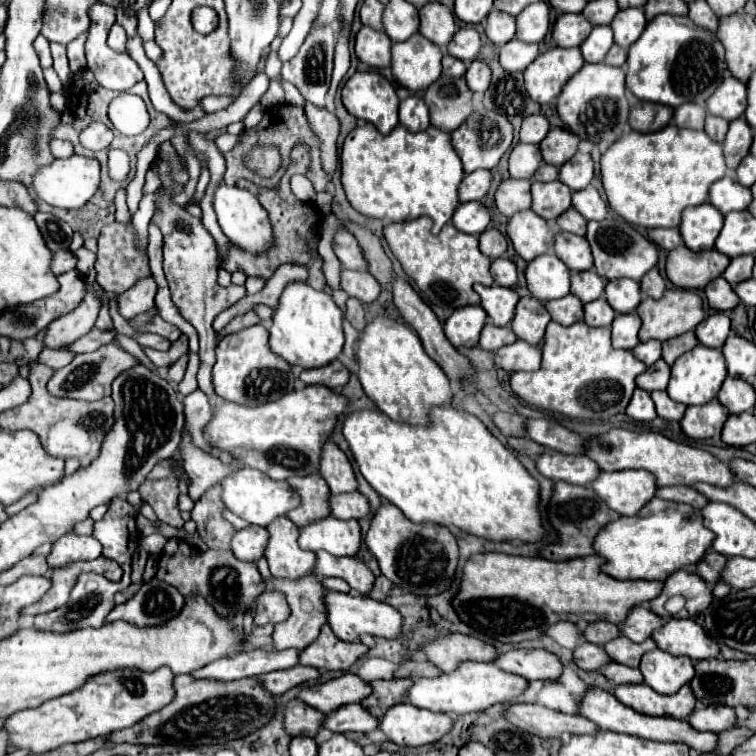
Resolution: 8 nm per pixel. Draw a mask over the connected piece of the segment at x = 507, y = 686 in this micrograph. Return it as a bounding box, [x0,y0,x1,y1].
[409,662,529,714]

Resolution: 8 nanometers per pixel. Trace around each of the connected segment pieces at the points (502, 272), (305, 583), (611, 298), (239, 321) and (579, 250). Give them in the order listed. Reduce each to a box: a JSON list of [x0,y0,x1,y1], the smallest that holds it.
[[491,258,517,288],[273,576,327,650],[605,278,641,314],[217,316,261,338],[553,230,593,272]]

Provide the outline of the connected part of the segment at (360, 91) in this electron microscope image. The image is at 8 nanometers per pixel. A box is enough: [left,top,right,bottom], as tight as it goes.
[341,72,399,134]

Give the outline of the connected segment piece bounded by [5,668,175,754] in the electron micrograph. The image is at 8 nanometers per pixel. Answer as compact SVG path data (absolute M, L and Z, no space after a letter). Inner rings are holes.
M159 668L151 674L139 670L115 670L91 678L83 688L43 702L33 710L21 710L13 714L5 728L11 738L11 746L27 748L33 754L55 750L63 744L77 744L89 738L105 736L121 728L129 728L143 720L145 716L167 706L175 696L173 672L169 668Z

